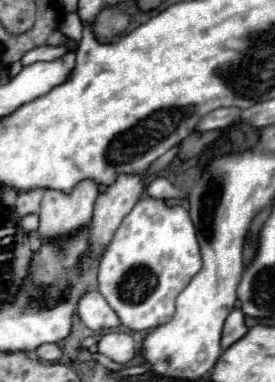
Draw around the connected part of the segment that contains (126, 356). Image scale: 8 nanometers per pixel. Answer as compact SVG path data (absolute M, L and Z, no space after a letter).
M112 331L100 337L98 341L98 353L110 357L116 363L128 363L134 359L136 355L136 347L134 347L134 339L128 333L122 331Z

